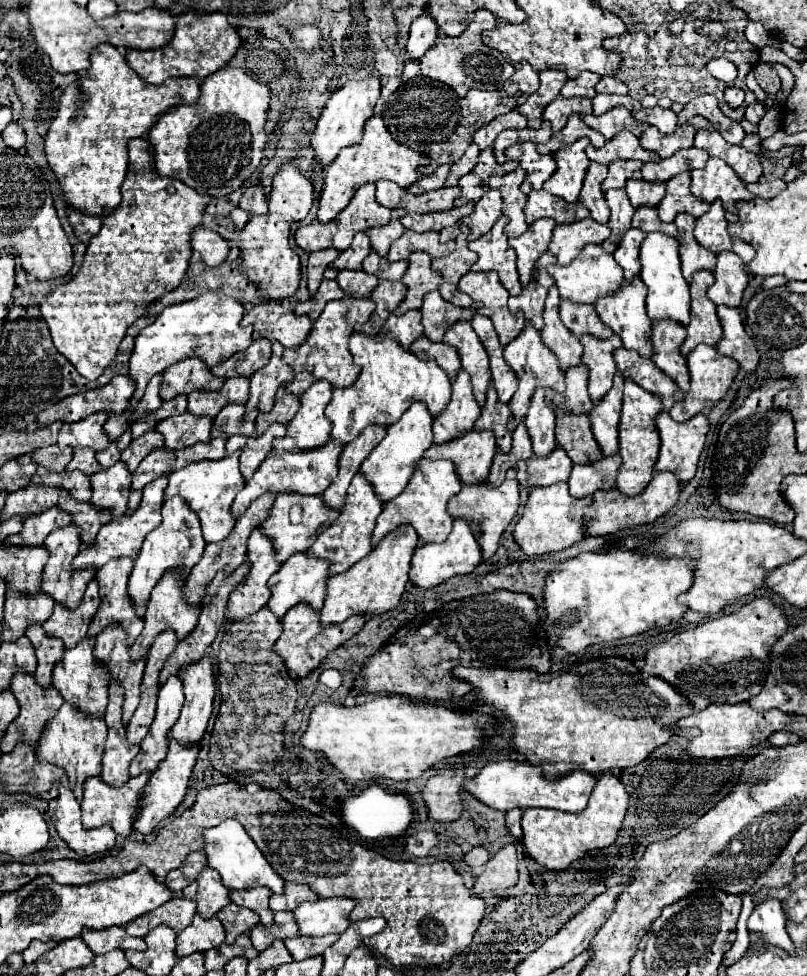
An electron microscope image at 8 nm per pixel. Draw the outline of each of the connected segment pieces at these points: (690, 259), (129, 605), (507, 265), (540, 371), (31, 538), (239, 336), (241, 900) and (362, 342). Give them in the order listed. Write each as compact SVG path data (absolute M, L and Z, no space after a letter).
M688 213L676 215L674 223L678 227L678 243L680 243L680 261L682 261L682 273L684 279L690 281L694 271L700 269L708 269L714 271L716 265L716 255L712 255L712 251L708 251L706 247L700 247L700 243L696 243L696 237L692 235L694 231L694 217Z
M132 557L112 559L104 567L98 569L96 579L100 583L100 597L102 603L92 619L88 635L94 637L102 631L102 627L110 623L122 623L128 627L128 641L134 643L136 637L144 629L144 619L136 613L134 601L128 595L128 577L134 567Z
M502 215L486 235L478 237L476 241L470 241L468 247L478 253L478 261L472 267L474 271L496 271L508 293L518 295L522 287L516 271L516 253L508 245L508 237L504 231L506 223L508 217Z
M528 321L524 323L522 333L512 343L508 343L504 347L504 359L506 359L506 363L512 367L512 371L520 379L520 385L518 385L516 393L514 393L514 397L508 403L510 409L512 409L512 415L514 415L514 419L508 423L508 427L510 429L516 429L516 425L524 419L524 415L528 411L530 397L532 397L532 393L534 393L536 387L542 387L542 389L552 387L552 389L559 393L565 391L564 373L560 371L560 365L558 365L556 355L552 355L552 351L548 351L548 347L544 345L540 331L536 327L532 327L532 323L528 323Z
M58 505L42 511L40 515L30 515L24 519L24 529L12 539L6 539L8 545L42 545L44 539L56 529L72 523L72 513L62 511Z
M206 291L200 293L196 299L166 307L152 325L140 331L140 335L134 341L134 351L130 355L130 377L136 381L136 391L132 395L130 407L134 407L142 399L144 389L154 373L162 373L166 367L182 359L200 357L212 367L228 359L230 355L248 349L254 341L252 327L240 325L242 315L244 305L224 295L222 291Z
M256 887L256 889L242 889L242 891L230 891L230 899L236 905L248 907L252 911L256 911L260 915L260 923L262 925L272 925L274 913L268 907L268 899L270 899L272 891L268 887Z
M354 331L350 335L350 351L354 361L362 367L358 379L350 387L334 387L332 401L326 407L326 417L332 423L332 439L348 443L372 423L392 425L414 401L426 401L430 413L436 417L450 399L450 379L440 371L432 359L420 359L412 351L400 347L392 335L364 335Z

